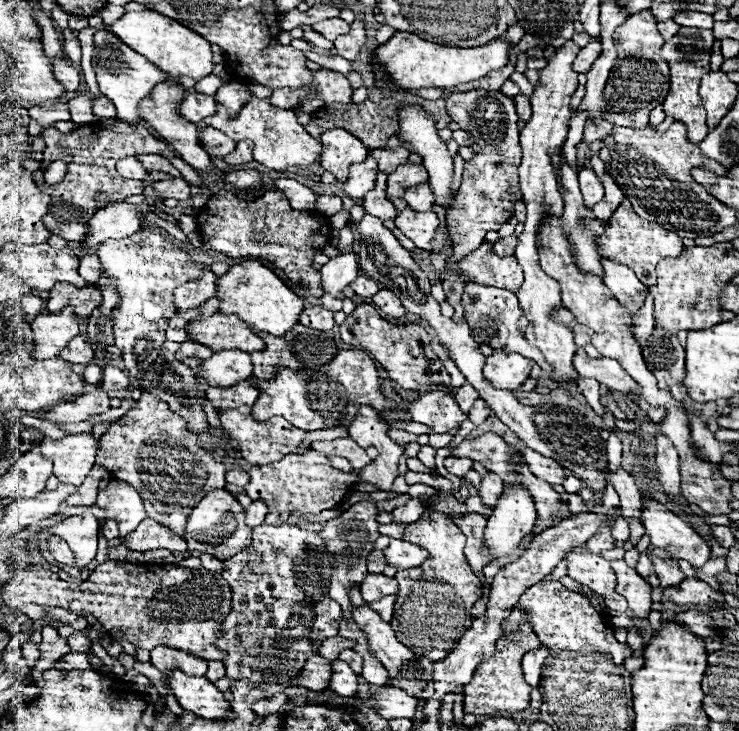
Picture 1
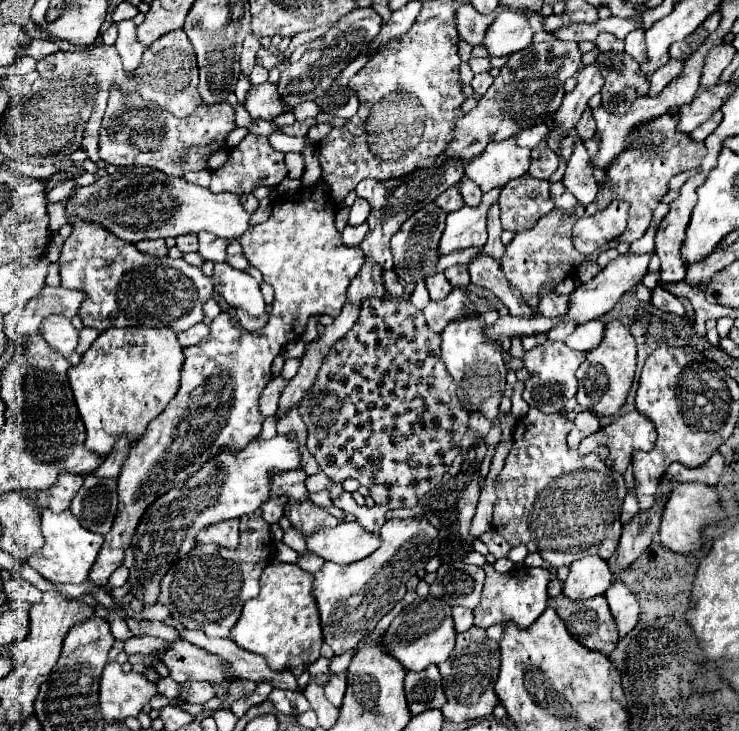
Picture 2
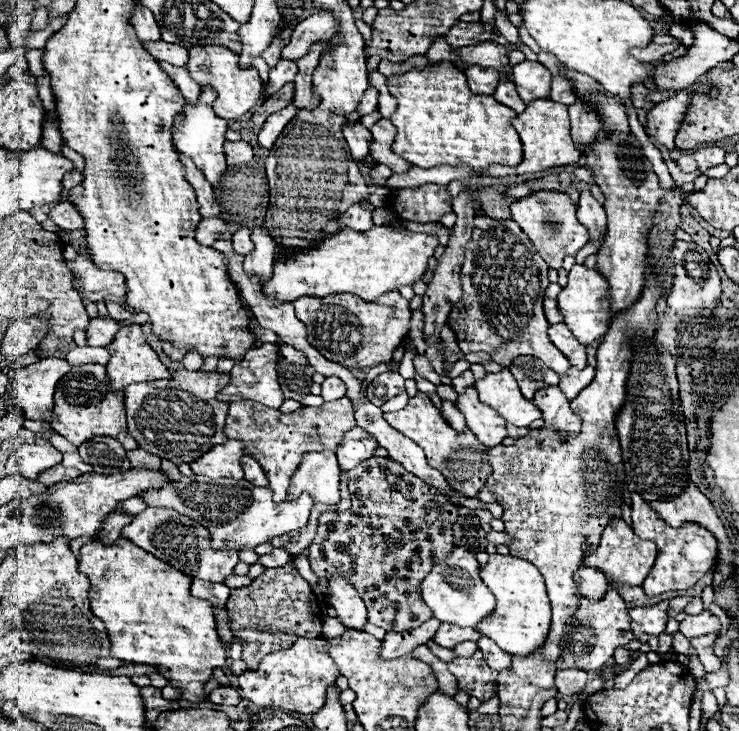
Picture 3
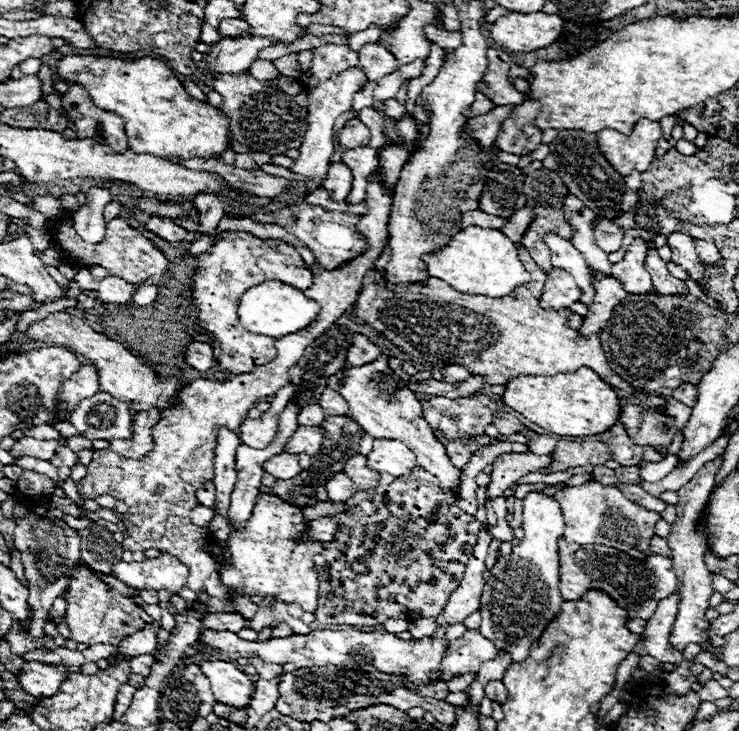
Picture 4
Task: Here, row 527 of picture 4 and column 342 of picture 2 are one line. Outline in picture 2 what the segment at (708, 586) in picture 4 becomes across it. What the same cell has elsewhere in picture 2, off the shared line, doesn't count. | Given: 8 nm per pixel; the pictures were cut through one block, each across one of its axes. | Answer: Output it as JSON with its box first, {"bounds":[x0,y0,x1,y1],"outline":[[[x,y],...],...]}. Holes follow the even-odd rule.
{"bounds":[324,672,346,708],"outline":[[[340,672],[340,674],[332,676],[330,682],[324,686],[324,690],[326,690],[326,698],[328,698],[336,708],[340,708],[342,698],[344,698],[344,690],[346,690],[346,672]]]}

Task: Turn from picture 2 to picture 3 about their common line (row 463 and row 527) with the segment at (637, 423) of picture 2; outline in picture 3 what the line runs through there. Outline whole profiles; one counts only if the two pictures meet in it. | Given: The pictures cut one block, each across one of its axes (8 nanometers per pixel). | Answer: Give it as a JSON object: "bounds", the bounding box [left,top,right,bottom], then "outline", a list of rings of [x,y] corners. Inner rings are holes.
{"bounds":[584,518,656,586],"outline":[[[612,518],[610,524],[604,528],[604,534],[596,550],[586,552],[584,556],[584,564],[602,568],[602,572],[612,576],[612,582],[624,582],[632,586],[642,586],[644,576],[650,572],[654,560],[656,560],[656,544],[652,540],[638,538],[622,518]]]}

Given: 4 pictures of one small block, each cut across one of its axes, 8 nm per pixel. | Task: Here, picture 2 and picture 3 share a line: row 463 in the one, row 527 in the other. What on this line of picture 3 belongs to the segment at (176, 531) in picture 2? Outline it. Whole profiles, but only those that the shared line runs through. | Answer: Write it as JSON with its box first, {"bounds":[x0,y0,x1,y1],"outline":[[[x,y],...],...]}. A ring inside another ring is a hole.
{"bounds":[142,476,312,548],"outline":[[[182,476],[178,482],[170,480],[164,488],[156,492],[142,492],[148,506],[174,508],[180,514],[188,514],[194,520],[200,520],[204,528],[210,530],[214,548],[254,548],[282,532],[292,532],[306,526],[312,498],[300,494],[298,500],[284,500],[276,504],[272,500],[272,490],[266,486],[254,486],[248,480],[208,480],[204,476]]]}

